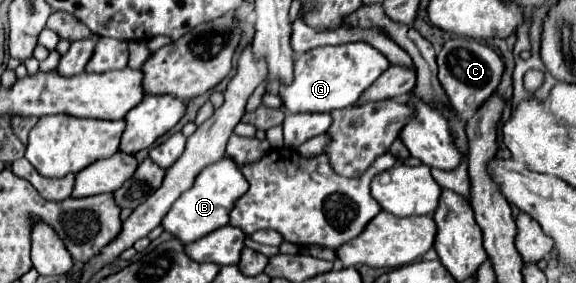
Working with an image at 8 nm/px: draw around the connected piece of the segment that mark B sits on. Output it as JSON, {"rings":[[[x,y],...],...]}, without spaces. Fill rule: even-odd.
{"rings":[[[223,157],[215,165],[207,165],[197,177],[191,189],[187,189],[169,209],[169,213],[163,219],[163,229],[169,231],[171,235],[179,237],[183,243],[193,243],[211,231],[225,227],[229,223],[229,213],[239,197],[243,197],[249,189],[247,179],[243,177],[241,169],[237,167],[235,161],[229,157]]]}

